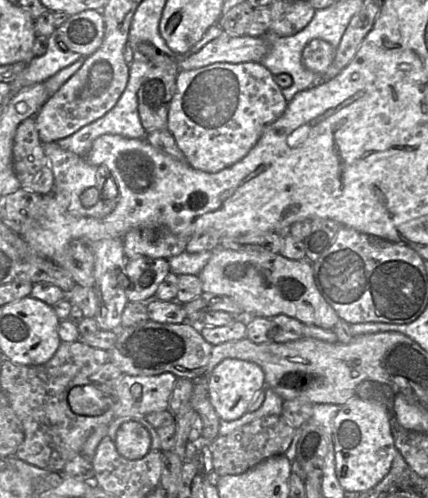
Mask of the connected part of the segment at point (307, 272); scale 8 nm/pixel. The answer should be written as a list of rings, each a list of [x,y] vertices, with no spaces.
[[[220,245],[213,250],[212,256],[199,273],[203,292],[226,296],[235,301],[246,317],[258,316],[273,318],[279,314],[297,319],[304,325],[317,326],[325,330],[333,330],[339,320],[335,310],[327,303],[318,290],[312,263],[307,259],[291,260],[282,255],[270,252],[241,252],[222,248]]]

